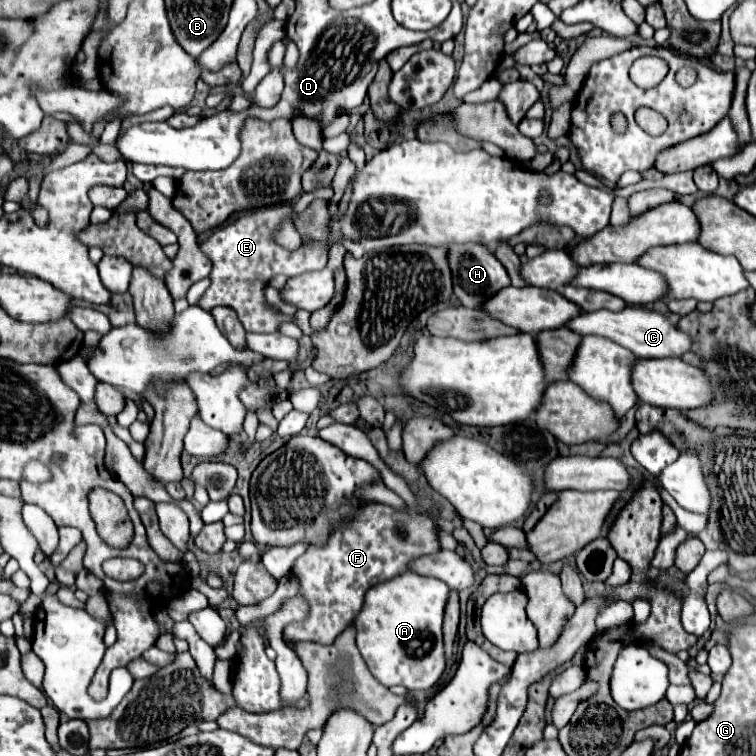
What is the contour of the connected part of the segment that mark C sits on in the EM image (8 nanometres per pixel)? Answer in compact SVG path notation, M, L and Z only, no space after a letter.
M626 306L620 312L610 312L610 310L596 310L596 312L584 312L584 316L576 316L572 324L566 324L574 332L580 332L580 336L602 336L608 338L624 348L628 348L632 354L640 358L676 358L682 356L684 352L690 350L692 338L678 328L674 328L662 314L636 308L636 306Z

